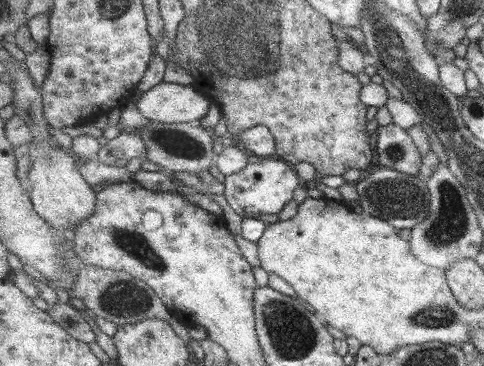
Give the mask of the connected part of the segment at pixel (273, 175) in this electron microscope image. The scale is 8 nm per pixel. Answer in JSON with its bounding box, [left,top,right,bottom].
[224,157,303,217]

